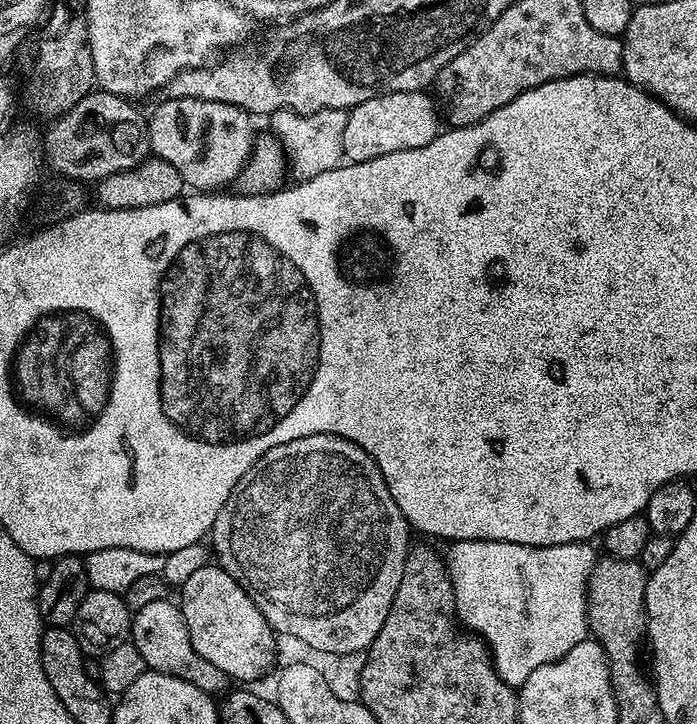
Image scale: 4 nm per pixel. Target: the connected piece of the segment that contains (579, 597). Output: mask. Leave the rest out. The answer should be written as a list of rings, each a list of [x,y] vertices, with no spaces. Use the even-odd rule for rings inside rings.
[[[458,540],[447,545],[446,567],[456,599],[455,619],[484,641],[496,673],[513,690],[519,689],[538,666],[561,660],[578,642],[589,639],[588,583],[598,559],[592,546],[581,542],[535,548],[497,540]]]

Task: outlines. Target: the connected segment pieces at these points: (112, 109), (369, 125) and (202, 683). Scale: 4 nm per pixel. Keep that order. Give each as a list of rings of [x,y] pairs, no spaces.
[[[103,90],[88,92],[64,115],[51,121],[48,133],[42,136],[42,152],[46,164],[56,172],[69,176],[69,181],[95,182],[110,174],[130,170],[149,159],[148,126],[145,117],[131,99]]]
[[[391,92],[370,98],[348,112],[346,130],[342,130],[344,155],[361,164],[382,154],[414,150],[426,146],[442,131],[442,116],[431,95],[419,92]]]
[[[165,598],[158,602],[150,602],[133,613],[130,640],[142,655],[145,667],[149,671],[182,678],[183,681],[190,682],[192,686],[197,686],[211,696],[225,693],[231,687],[231,677],[194,650],[193,644],[189,642],[189,627],[186,626],[179,603],[170,601],[171,599]]]

